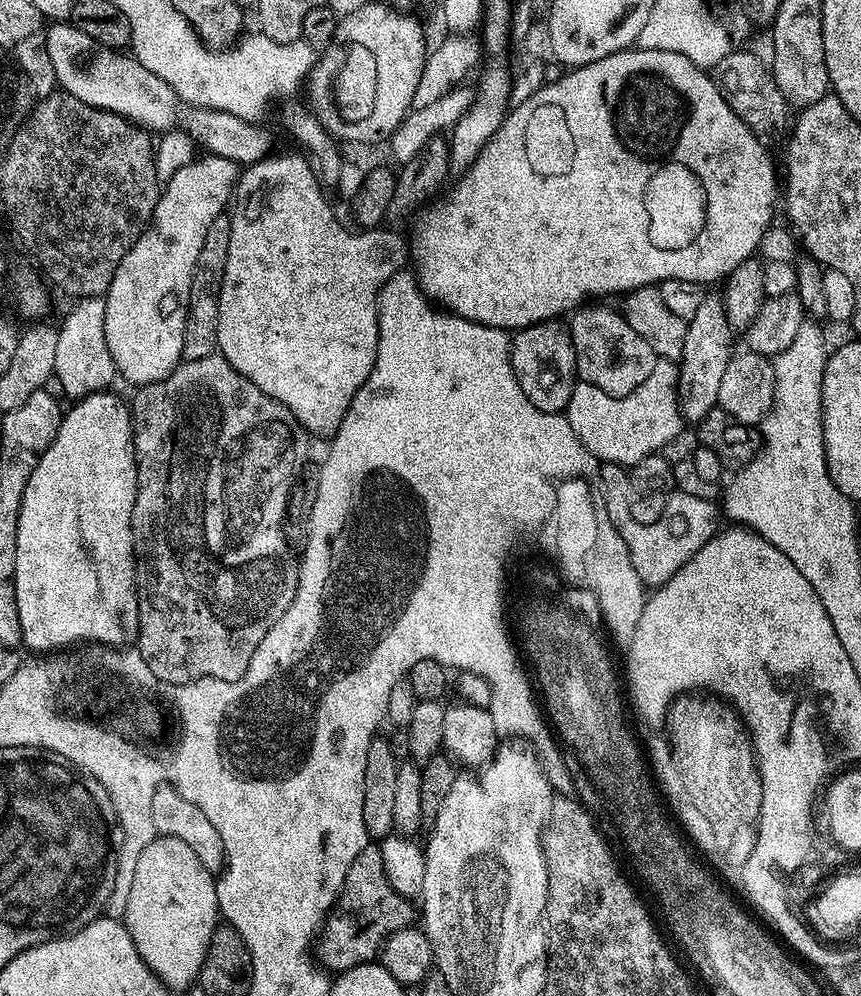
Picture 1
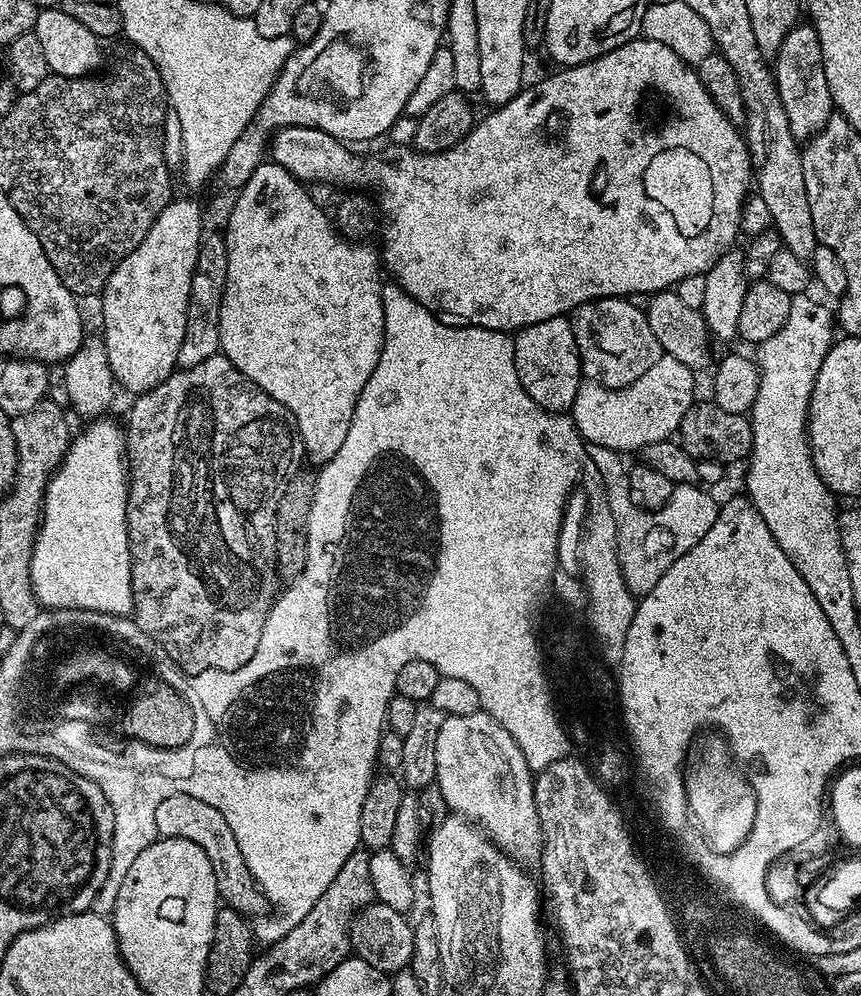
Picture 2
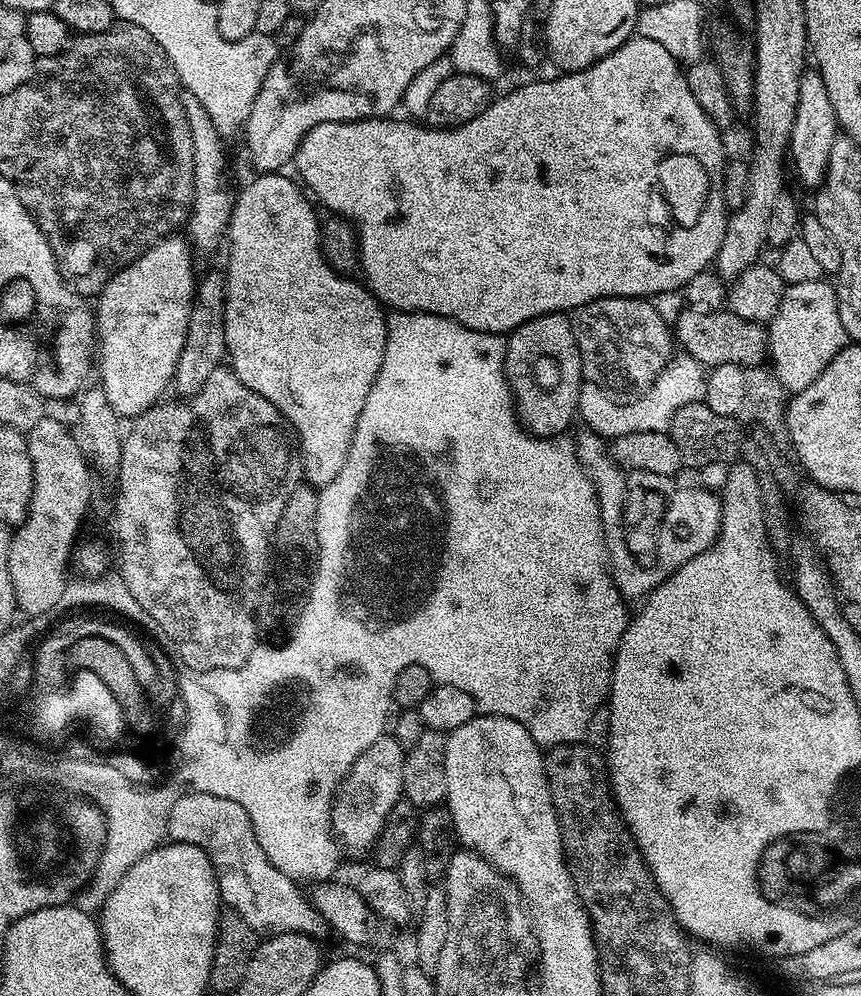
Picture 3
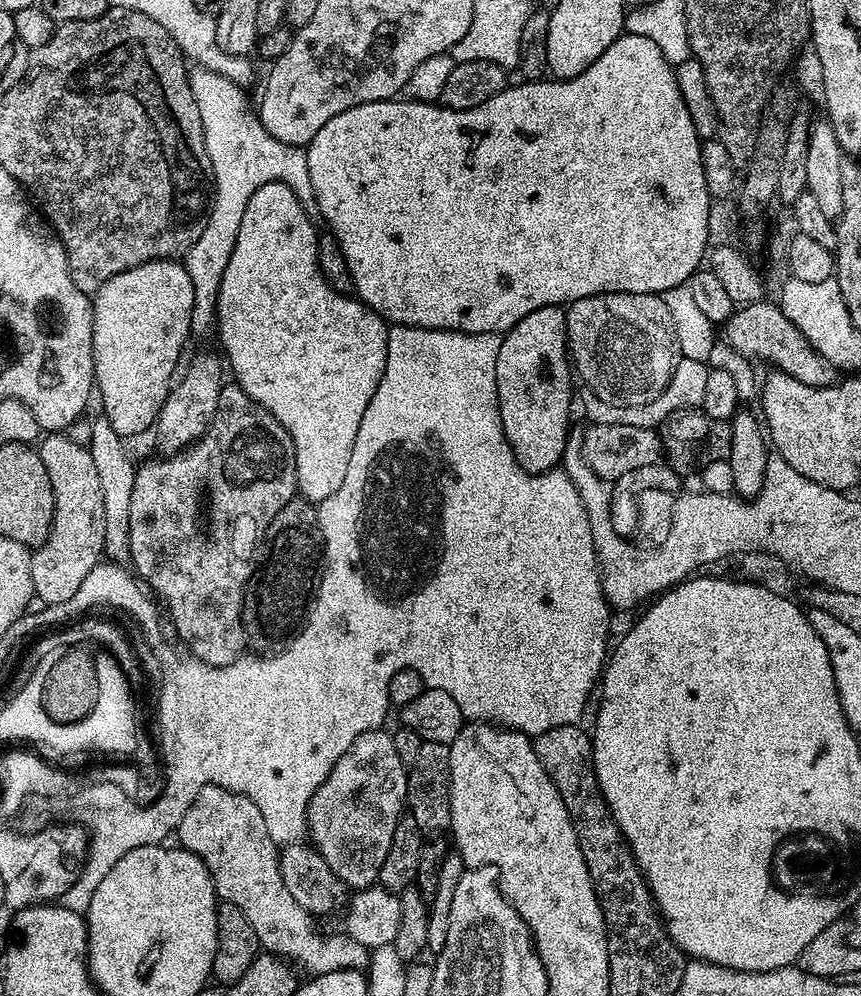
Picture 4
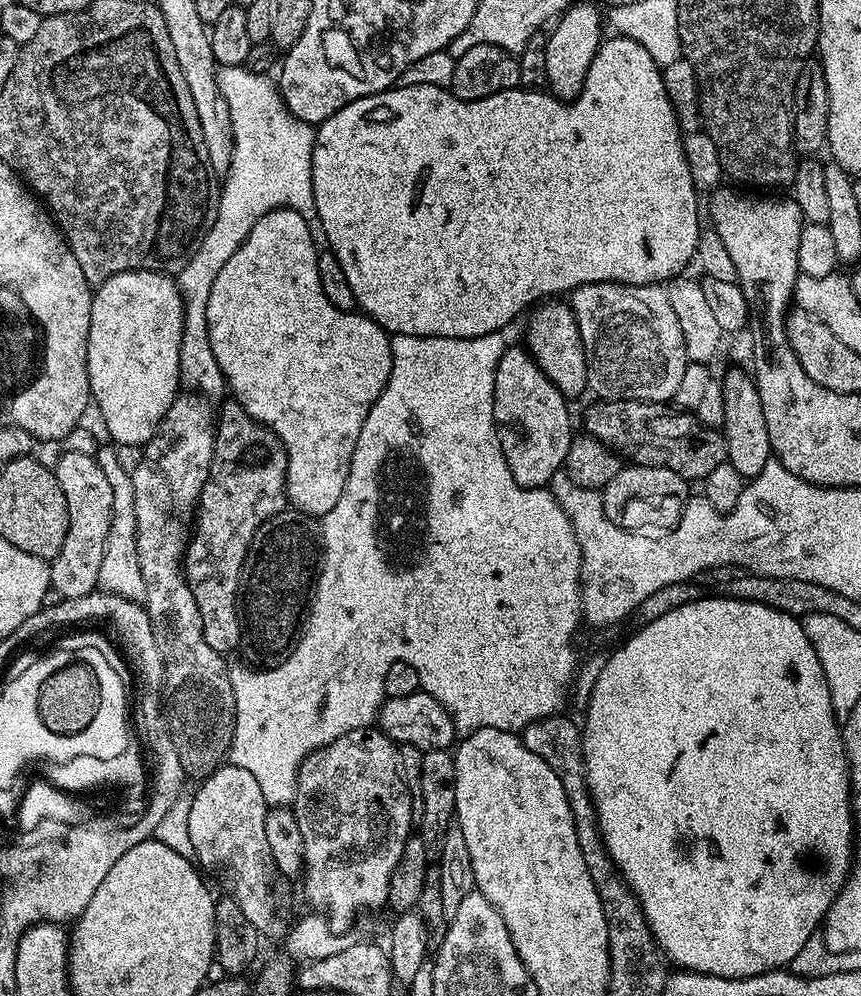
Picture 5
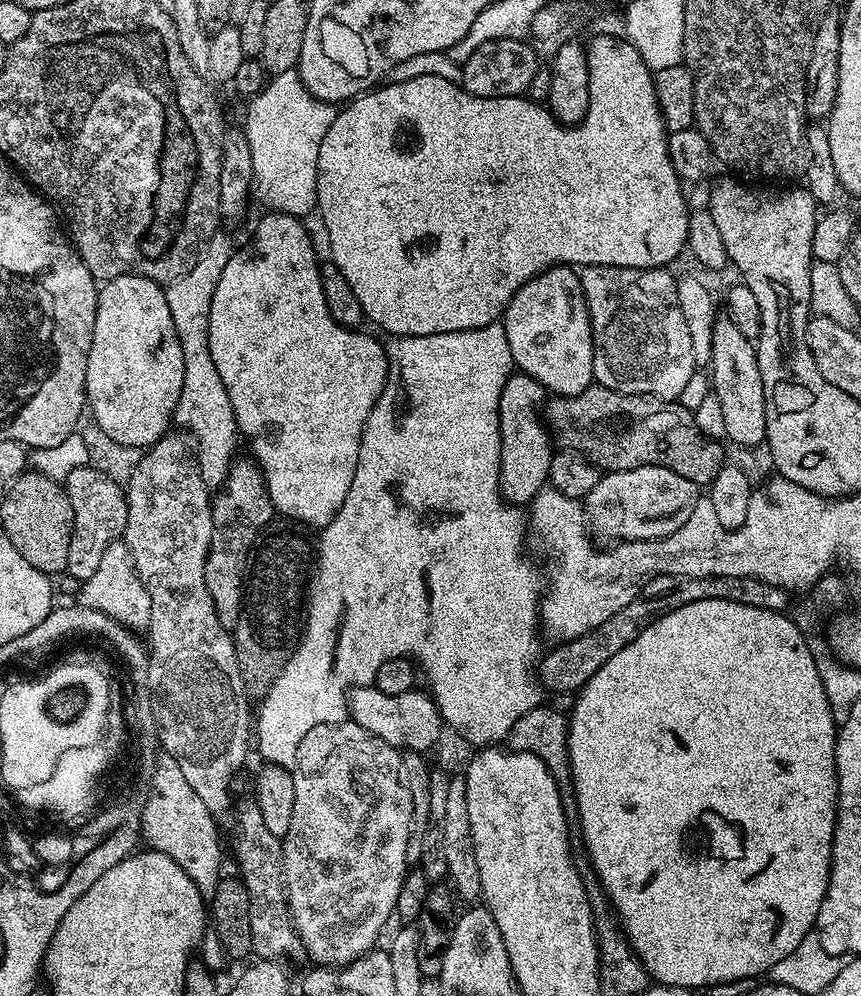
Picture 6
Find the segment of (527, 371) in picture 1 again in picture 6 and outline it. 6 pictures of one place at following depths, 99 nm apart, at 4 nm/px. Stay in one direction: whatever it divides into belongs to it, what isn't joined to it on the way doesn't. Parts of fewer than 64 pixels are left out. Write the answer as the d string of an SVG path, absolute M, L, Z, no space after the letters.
M513 374L508 377L506 386L502 386L502 394L500 395L500 401L498 402L498 410L500 411L500 492L504 495L504 499L510 504L517 506L531 505L532 499L541 492L543 488L548 484L548 475L550 474L550 462L554 455L554 441L546 427L545 421L542 419L541 409L536 409L536 404L543 405L546 400L545 388L539 384L533 377L525 376L523 374Z

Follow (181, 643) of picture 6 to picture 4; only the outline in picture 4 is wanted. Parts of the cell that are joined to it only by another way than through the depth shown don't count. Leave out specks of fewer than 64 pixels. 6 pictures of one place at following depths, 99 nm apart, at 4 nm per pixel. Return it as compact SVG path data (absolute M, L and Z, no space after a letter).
M200 352L188 365L187 363L183 365L154 425L161 453L175 454L195 444L208 429L208 423L214 418L216 411L220 409L218 394L222 387L222 379L220 380L222 360L219 355L217 356L212 352Z

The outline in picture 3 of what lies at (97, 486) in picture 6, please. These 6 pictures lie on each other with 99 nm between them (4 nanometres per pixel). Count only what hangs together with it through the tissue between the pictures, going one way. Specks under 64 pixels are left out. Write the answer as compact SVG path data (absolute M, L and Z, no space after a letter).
M52 414L45 415L38 426L28 433L28 449L30 462L34 466L34 490L32 504L28 508L28 516L11 533L8 541L8 569L10 582L14 586L16 607L25 617L46 615L51 607L58 602L62 592L70 581L68 563L73 563L72 547L76 544L76 535L84 524L84 515L92 504L92 472L89 457L82 447L81 441L72 437L72 432L60 420L55 420Z

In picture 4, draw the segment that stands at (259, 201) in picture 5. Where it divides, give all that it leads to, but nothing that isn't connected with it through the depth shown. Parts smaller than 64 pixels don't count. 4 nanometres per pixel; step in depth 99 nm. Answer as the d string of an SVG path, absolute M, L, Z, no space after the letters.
M197 67L191 73L190 79L192 82L192 93L194 94L194 102L198 106L198 114L202 118L202 130L204 131L204 155L206 157L207 167L210 169L210 180L216 183L216 192L214 188L214 195L210 200L210 207L207 217L204 222L204 229L202 234L198 238L198 242L194 242L194 246L190 246L190 250L182 258L182 263L186 274L190 274L190 286L194 286L194 310L192 311L192 331L191 335L196 336L208 336L213 335L216 328L216 303L218 302L218 294L220 293L220 287L222 286L222 274L226 270L226 262L230 262L230 254L234 250L234 242L238 238L238 226L242 226L242 214L246 214L246 202L250 202L250 196L254 194L254 190L258 190L258 186L266 186L270 182L282 182L286 186L290 186L290 190L294 190L294 194L298 198L298 202L302 202L302 210L306 210L306 214L314 222L320 220L320 211L318 210L318 202L314 198L314 186L310 186L310 170L308 169L308 154L303 147L295 144L287 144L286 142L278 142L276 136L272 136L262 126L257 109L250 101L244 97L245 89L239 84L235 84L230 78L226 78L222 74L212 72L208 68Z

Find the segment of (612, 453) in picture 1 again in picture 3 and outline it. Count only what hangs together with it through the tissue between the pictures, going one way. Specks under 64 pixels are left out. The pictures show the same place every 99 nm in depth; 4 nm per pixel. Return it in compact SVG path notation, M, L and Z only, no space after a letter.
M680 350L672 355L662 366L662 374L654 378L650 390L643 392L638 398L617 402L611 400L598 386L584 382L578 390L578 406L576 415L583 427L594 430L605 438L615 438L622 434L642 434L643 432L668 432L674 422L674 414L682 410L682 406L699 404L706 394L706 378L708 372L704 365L693 356Z

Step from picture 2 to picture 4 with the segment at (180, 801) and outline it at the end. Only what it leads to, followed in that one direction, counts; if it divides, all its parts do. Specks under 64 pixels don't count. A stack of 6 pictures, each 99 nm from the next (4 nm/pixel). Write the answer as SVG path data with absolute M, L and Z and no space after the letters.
M207 785L194 798L190 808L178 817L179 834L179 847L204 860L206 870L216 887L217 897L225 904L238 906L238 910L246 914L246 919L250 921L250 926L254 926L254 934L258 934L261 949L265 953L287 958L301 973L308 972L304 974L309 977L334 974L342 970L364 970L369 967L369 948L350 938L343 930L319 932L312 913L302 910L302 906L298 906L298 901L290 895L290 890L286 890L286 882L282 882L278 846L266 830L266 818L262 818L262 810L258 810L258 806L250 802L250 798L222 786Z

